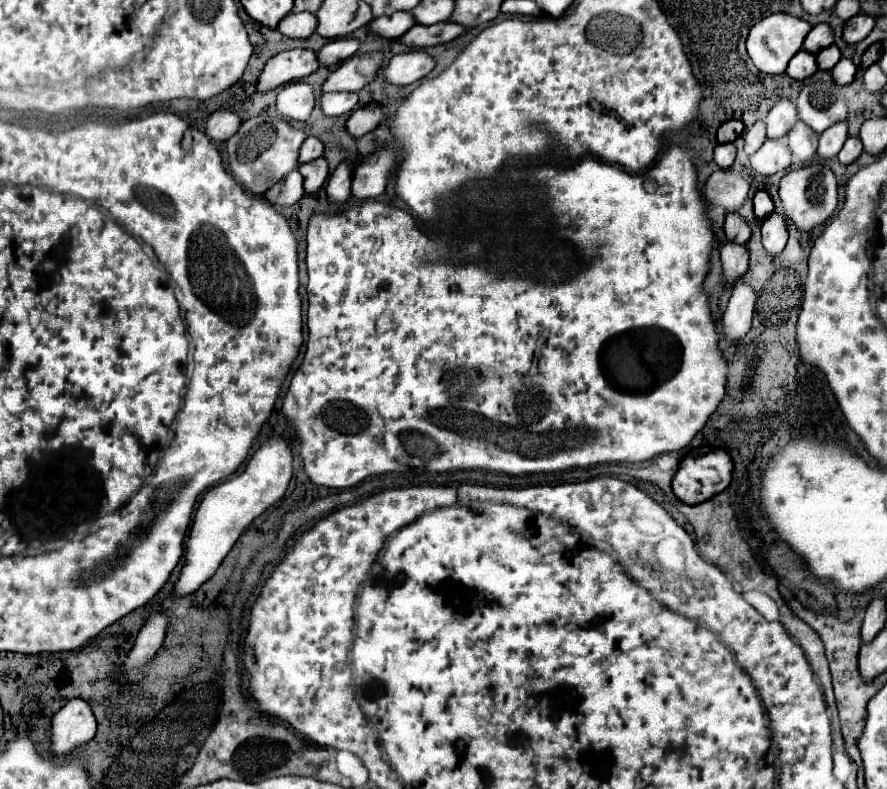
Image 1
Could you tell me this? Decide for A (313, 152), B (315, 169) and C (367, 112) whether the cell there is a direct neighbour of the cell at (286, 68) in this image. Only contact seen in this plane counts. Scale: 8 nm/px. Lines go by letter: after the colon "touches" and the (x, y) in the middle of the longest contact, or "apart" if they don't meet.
A: apart
B: apart
C: apart

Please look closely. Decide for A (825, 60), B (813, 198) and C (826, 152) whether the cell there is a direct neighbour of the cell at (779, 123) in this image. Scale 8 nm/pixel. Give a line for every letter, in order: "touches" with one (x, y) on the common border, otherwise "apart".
A: apart
B: apart
C: apart

